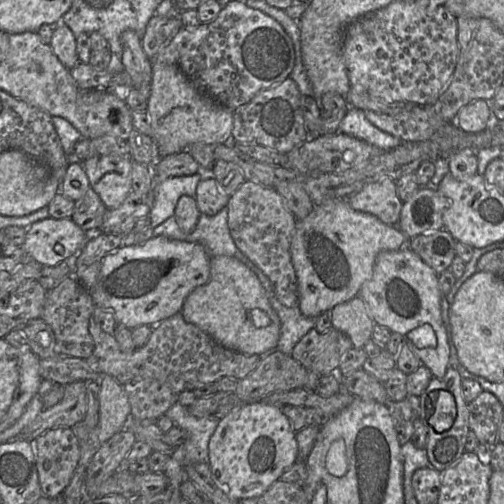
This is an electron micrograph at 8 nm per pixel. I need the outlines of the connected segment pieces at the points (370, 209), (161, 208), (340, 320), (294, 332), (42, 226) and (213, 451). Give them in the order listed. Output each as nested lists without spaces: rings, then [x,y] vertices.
[[[392,179],[368,183],[347,201],[352,209],[373,215],[389,226],[397,226],[403,204]]]
[[[198,173],[191,176],[169,177],[156,180],[154,177],[154,203],[148,215],[151,227],[155,228],[174,216],[177,201],[183,195],[195,198],[196,188],[202,179]]]
[[[360,296],[336,305],[330,314],[332,326],[346,334],[354,348],[363,349],[367,341],[372,339],[375,323]]]
[[[269,293],[267,297],[281,322],[280,336],[276,350],[284,354],[291,354],[298,341],[308,331],[315,328],[317,317],[304,316],[299,306],[293,308],[284,306],[272,293]]]
[[[48,217],[26,228],[22,249],[41,266],[73,260],[94,233],[87,233],[70,218]]]
[[[263,401],[241,404],[220,419],[209,441],[209,467],[214,479],[237,500],[258,499],[298,460],[296,432],[281,410]]]

